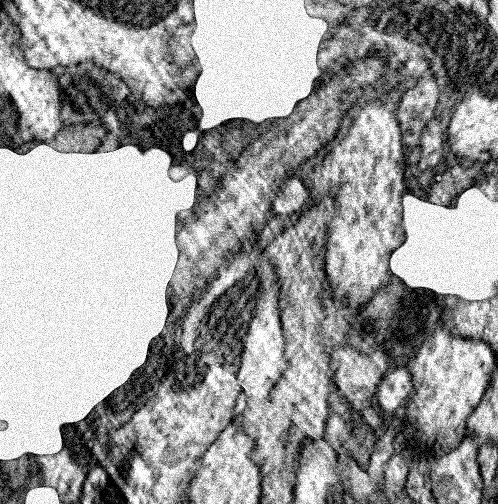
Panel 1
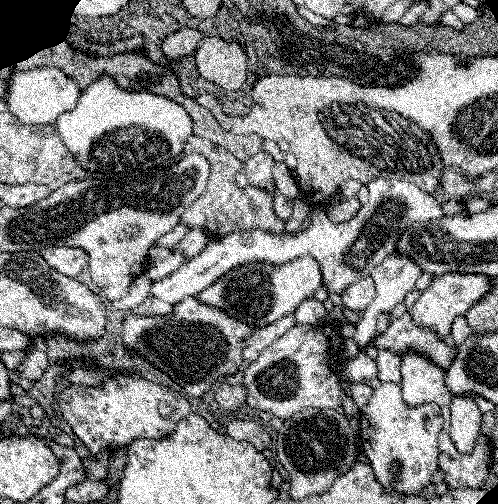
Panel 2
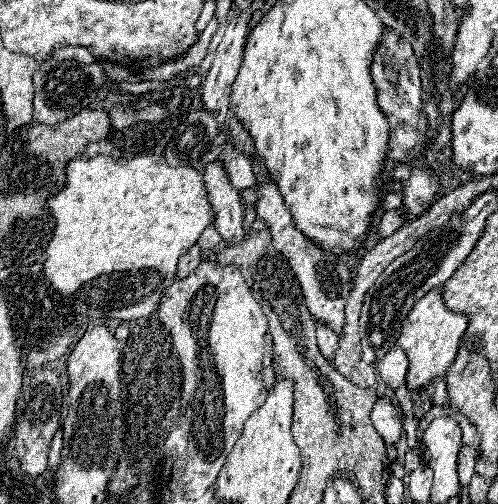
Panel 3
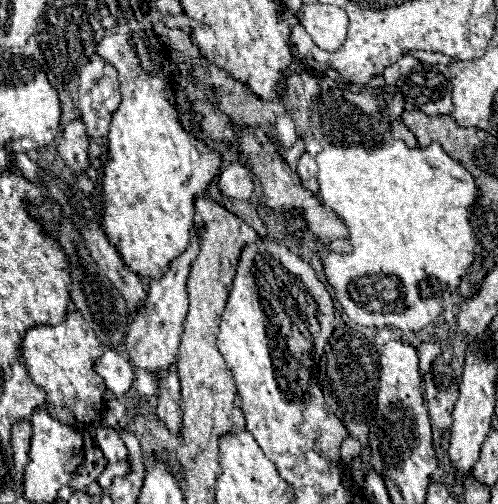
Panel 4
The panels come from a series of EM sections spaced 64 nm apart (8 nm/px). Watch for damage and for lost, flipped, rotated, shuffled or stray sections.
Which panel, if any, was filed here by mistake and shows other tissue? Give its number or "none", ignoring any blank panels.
2

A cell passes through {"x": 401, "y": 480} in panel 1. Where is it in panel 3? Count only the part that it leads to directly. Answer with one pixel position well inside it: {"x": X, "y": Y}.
{"x": 383, "y": 420}

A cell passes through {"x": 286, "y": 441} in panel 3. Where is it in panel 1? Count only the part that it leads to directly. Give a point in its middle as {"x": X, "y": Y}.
{"x": 225, "y": 490}

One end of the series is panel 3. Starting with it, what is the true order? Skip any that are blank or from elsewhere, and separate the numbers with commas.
3, 4, 1

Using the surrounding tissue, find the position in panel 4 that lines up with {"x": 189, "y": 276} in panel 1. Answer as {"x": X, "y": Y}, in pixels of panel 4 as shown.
{"x": 328, "y": 258}

